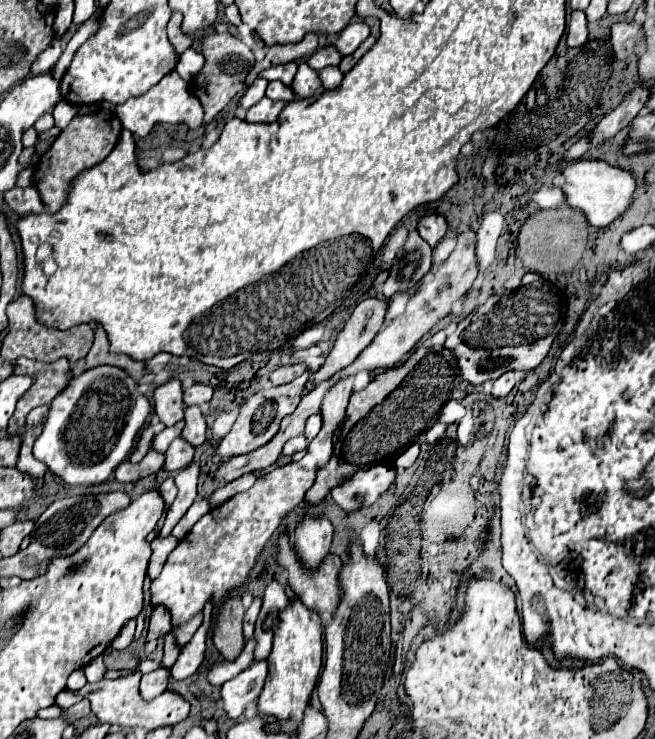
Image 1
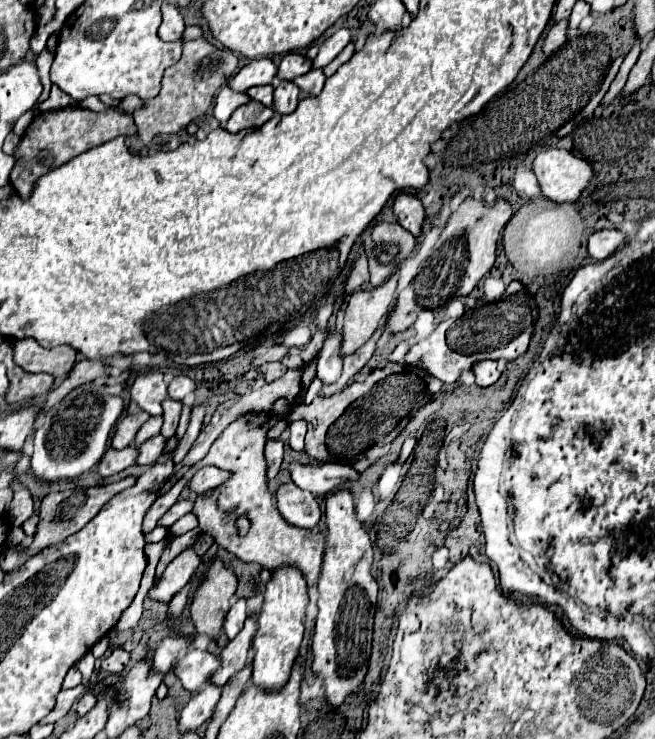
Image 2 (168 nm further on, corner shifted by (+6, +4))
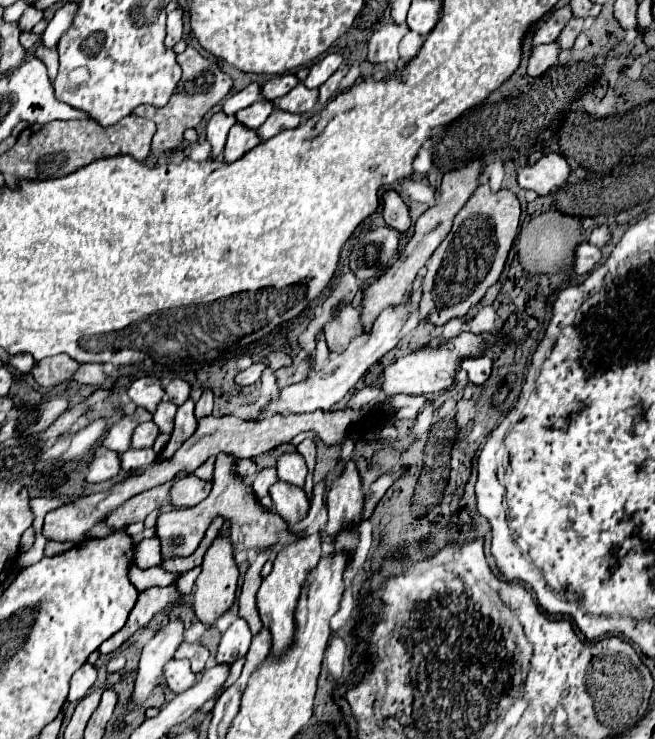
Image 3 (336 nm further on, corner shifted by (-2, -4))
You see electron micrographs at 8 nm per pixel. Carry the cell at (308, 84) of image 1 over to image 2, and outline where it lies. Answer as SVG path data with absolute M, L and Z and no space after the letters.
M280 80L274 90L274 110L278 114L294 112L296 104L298 104L298 96L300 96L300 88L294 82Z

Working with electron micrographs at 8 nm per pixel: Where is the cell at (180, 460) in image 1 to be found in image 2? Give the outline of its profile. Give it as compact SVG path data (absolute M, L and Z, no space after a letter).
M162 434L150 438L148 442L144 442L140 446L138 464L154 464L154 460L158 460L158 456L162 456L164 448L166 448L166 438Z

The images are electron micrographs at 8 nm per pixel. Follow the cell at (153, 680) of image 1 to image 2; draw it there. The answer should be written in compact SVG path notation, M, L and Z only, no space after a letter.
M166 638L166 640L162 640L160 646L156 648L150 672L158 672L158 674L170 672L174 662L176 662L176 658L186 648L188 648L188 638Z

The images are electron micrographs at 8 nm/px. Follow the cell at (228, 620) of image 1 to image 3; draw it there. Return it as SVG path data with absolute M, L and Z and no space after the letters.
M218 534L214 538L214 542L210 544L210 548L204 554L204 562L202 562L202 572L196 578L196 586L194 586L194 612L198 616L200 622L204 622L206 626L212 626L234 602L236 598L236 588L238 588L238 568L232 556L234 548L230 538Z

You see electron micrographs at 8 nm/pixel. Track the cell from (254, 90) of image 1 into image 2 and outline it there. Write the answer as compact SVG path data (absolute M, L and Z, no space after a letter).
M222 86L216 94L216 108L214 108L214 118L218 118L222 124L230 118L230 114L240 106L250 102L250 96L246 92L234 92L230 86Z

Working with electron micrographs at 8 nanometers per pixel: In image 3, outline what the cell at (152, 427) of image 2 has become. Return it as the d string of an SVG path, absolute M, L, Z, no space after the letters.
M146 422L146 424L138 424L138 428L134 428L134 436L130 440L132 448L150 448L158 436L158 426L154 422Z

